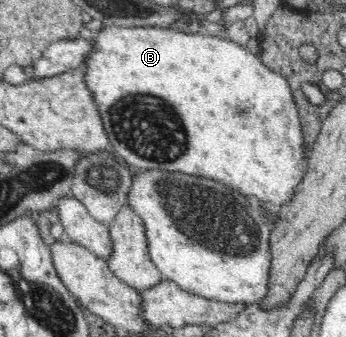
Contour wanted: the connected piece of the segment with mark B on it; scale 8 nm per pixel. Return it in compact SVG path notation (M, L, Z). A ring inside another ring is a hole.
M118 25L112 26L104 26L100 31L93 33L93 41L91 46L91 51L85 56L85 85L87 89L91 92L91 96L96 100L96 106L99 110L100 117L102 118L102 122L104 122L104 128L106 128L106 134L108 134L108 138L110 138L110 147L113 153L122 161L125 162L132 169L138 170L147 170L147 169L158 169L162 171L170 171L174 173L182 172L189 175L194 175L198 177L204 176L204 178L212 179L213 181L218 180L219 183L225 184L226 186L232 187L234 189L238 189L240 193L244 196L247 196L254 201L257 202L266 202L269 206L278 208L281 205L286 204L295 193L295 188L300 184L302 180L303 174L307 168L307 160L308 160L308 150L303 146L303 132L302 127L300 125L300 116L298 115L297 106L295 105L295 101L293 100L293 94L291 91L291 86L289 82L279 73L274 72L272 68L268 70L268 67L263 63L263 60L259 56L259 54L254 55L250 53L246 47L241 47L239 44L232 42L229 38L222 38L220 36L212 36L207 34L206 32L198 32L198 33L187 33L184 30L178 30L176 28L165 29L162 27L123 27ZM180 116L182 116L182 124L184 124L184 142L182 142L182 132L180 132Z

